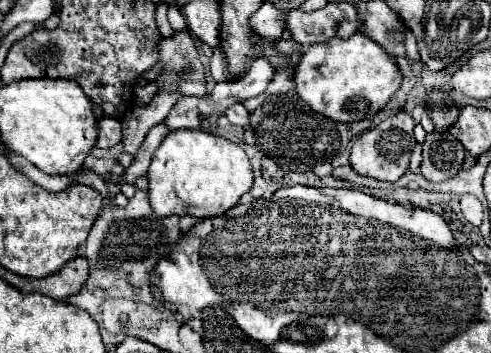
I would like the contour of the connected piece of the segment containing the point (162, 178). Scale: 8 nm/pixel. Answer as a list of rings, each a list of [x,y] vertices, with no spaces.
[[[202,129],[170,131],[152,155],[148,169],[150,205],[160,217],[216,217],[234,207],[238,199],[250,191],[252,179],[248,155],[240,145]]]

